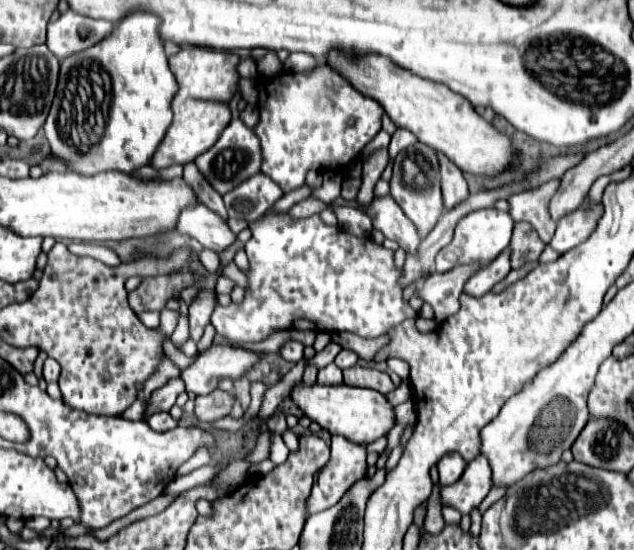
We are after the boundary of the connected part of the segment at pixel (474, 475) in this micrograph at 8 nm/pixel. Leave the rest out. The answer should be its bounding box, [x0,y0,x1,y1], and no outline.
[441,455,491,513]

